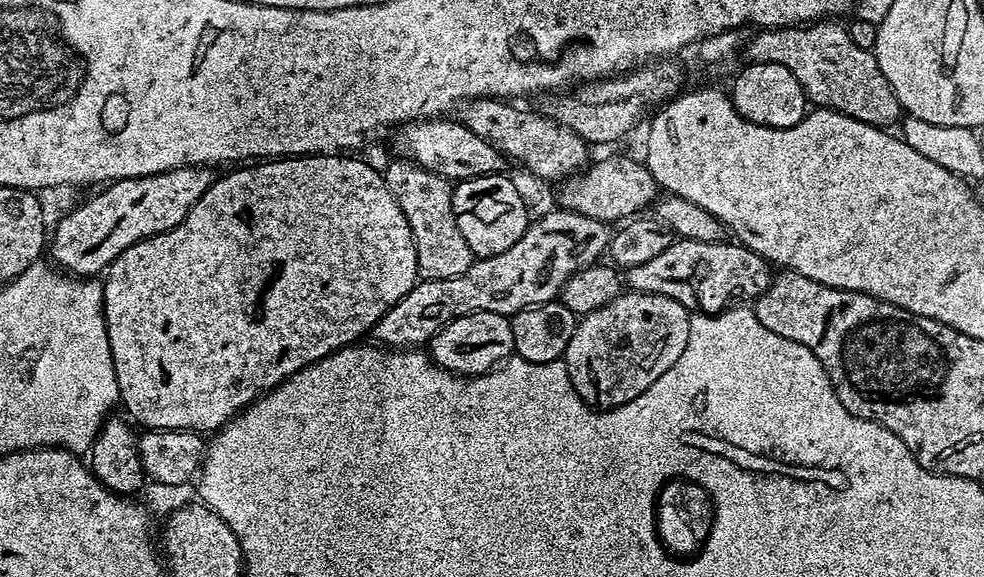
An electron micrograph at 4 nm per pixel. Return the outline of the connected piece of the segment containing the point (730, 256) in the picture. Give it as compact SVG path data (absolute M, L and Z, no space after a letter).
M673 239L662 254L642 262L640 266L630 266L623 273L623 283L633 292L674 298L674 302L682 302L689 313L705 316L715 316L717 312L741 302L755 302L772 284L773 265L742 243L728 243Z

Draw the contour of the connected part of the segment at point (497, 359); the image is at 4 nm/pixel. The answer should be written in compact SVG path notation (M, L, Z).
M471 312L454 318L430 341L432 362L461 376L481 376L497 364L503 364L514 352L514 334L509 317L493 312Z

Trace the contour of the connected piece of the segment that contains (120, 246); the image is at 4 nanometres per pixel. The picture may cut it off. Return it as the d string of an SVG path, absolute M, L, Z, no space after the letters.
M203 164L182 166L162 174L113 180L101 187L89 200L72 208L50 232L51 263L81 278L96 278L116 261L118 254L134 242L162 234L178 226L190 214L194 202L210 190L214 173Z

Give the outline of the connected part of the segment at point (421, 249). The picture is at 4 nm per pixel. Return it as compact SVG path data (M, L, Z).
M392 158L382 175L390 194L394 194L398 206L402 206L406 222L410 222L418 258L419 279L458 278L458 274L466 274L474 257L470 246L466 246L466 238L458 234L458 222L454 222L453 185L448 177L439 176L438 173L403 158Z

